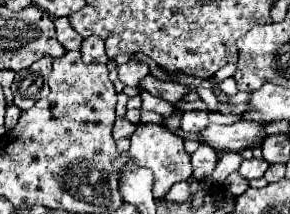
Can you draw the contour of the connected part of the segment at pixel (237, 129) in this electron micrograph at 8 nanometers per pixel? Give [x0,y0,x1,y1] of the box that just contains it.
[199,122,265,152]

